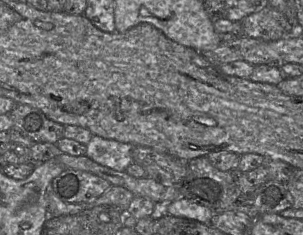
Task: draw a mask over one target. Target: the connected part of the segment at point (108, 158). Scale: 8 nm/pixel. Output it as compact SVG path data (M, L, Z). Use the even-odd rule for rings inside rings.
M92 136L85 155L96 163L116 171L125 171L133 163L134 145Z

